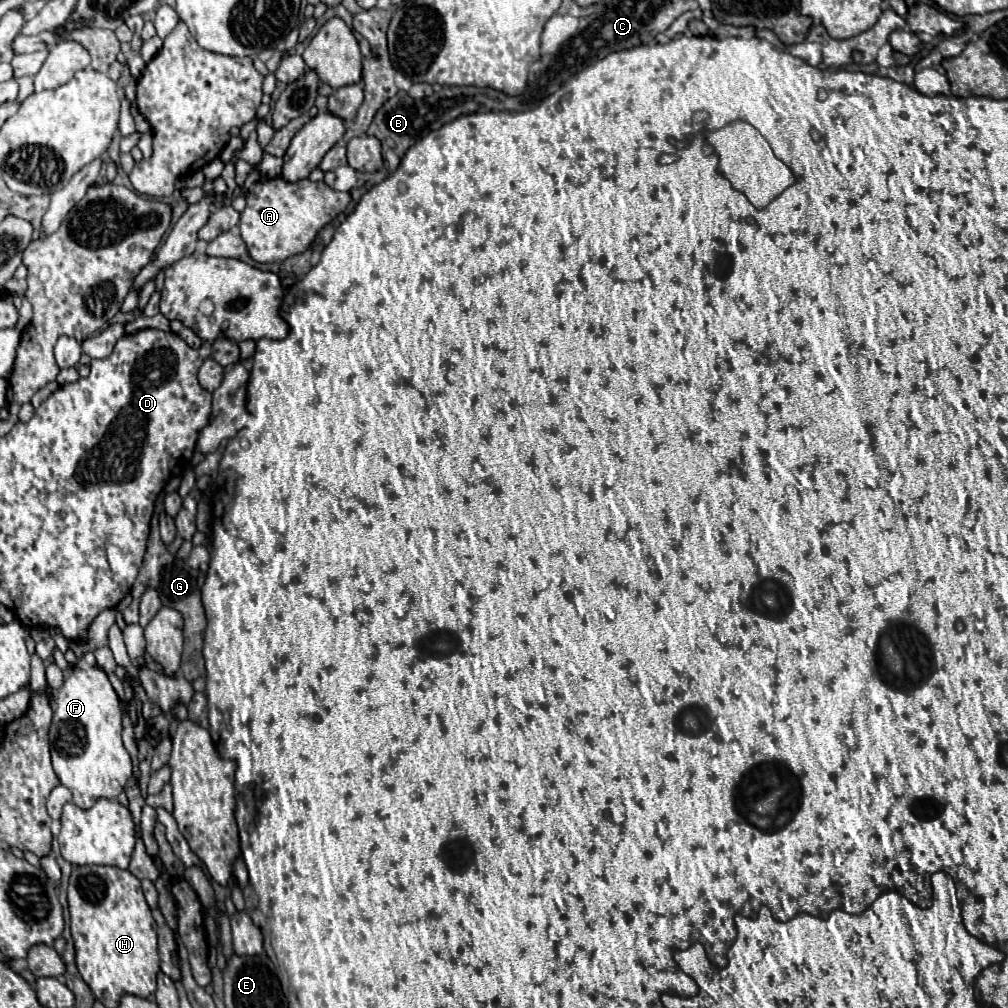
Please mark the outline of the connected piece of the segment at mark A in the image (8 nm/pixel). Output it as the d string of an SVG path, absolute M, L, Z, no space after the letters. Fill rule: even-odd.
M283 176L261 178L253 184L245 212L241 214L241 238L255 262L281 262L289 256L305 252L317 232L341 214L349 200L349 192L333 190L325 182L311 182L309 178L287 182Z

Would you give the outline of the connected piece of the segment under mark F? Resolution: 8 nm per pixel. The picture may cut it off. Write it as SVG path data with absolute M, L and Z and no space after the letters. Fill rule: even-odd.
M95 666L75 668L55 696L55 712L49 730L53 770L73 794L73 804L87 810L99 798L115 800L133 774L131 756L121 742L119 698L107 674Z

